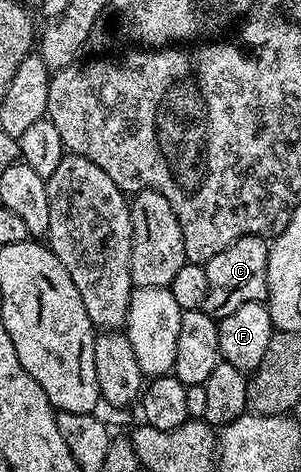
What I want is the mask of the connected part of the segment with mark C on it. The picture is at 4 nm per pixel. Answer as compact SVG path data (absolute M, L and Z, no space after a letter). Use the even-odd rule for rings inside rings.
M244 236L227 250L219 250L204 266L207 270L207 298L203 311L219 321L247 302L264 301L269 295L267 286L267 258L270 241L263 236Z

